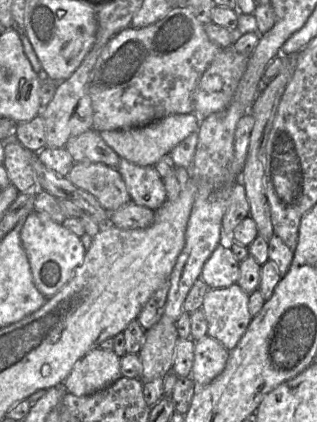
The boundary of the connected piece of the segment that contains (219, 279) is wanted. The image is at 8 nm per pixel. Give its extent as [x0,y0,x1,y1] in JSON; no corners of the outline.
[201,238,240,288]

